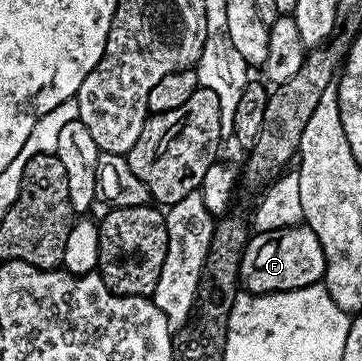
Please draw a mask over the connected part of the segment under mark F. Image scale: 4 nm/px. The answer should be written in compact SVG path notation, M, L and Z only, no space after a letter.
M306 224L286 226L280 230L261 230L248 237L239 265L239 285L248 294L289 292L322 283L324 272L325 256L317 236Z

